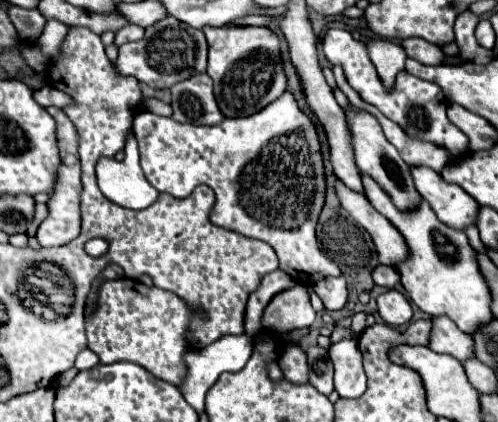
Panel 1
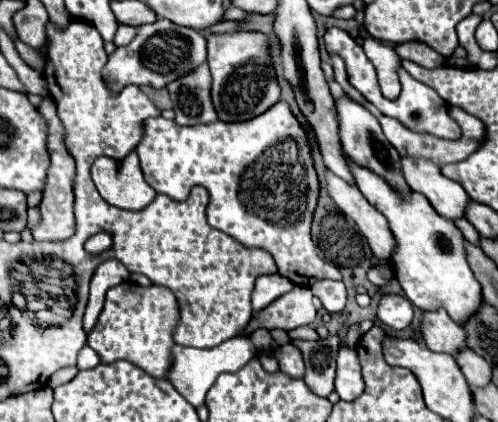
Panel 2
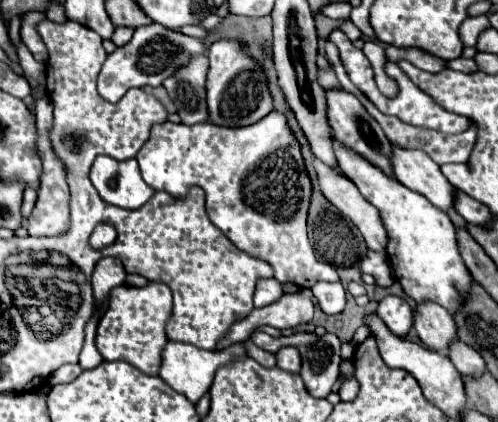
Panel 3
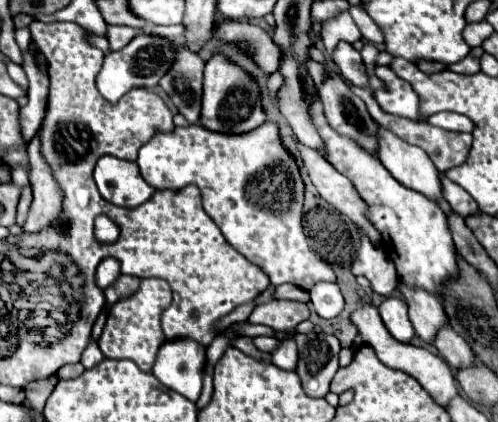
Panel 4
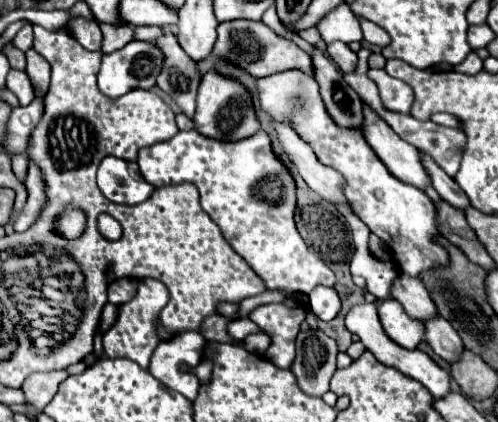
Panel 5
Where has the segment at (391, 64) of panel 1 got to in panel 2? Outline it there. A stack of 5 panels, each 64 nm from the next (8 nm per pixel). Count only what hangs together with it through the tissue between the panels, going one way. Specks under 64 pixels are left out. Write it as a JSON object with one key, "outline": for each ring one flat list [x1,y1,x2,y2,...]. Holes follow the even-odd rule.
{"outline":[[368,38,364,42,364,52,376,69,382,94,390,100,396,99,401,91,397,70,402,64,396,50,374,38]]}

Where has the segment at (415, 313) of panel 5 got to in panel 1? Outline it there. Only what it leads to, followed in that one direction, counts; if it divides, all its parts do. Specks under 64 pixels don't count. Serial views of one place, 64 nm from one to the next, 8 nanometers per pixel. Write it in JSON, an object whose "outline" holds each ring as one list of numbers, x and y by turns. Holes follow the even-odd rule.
{"outline":[[446,316,432,318,434,332,430,336,430,348,440,354,450,354,460,362,474,358,474,340]]}

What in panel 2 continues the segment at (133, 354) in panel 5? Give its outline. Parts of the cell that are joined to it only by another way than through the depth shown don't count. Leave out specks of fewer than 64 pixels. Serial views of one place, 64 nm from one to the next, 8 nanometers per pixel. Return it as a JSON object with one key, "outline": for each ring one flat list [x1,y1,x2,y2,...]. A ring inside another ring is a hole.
{"outline":[[122,282,108,288,104,308,88,334,88,346,96,350,102,362,128,360,140,366,154,378,168,378,172,366,174,330,180,324,180,306,174,294,164,286,140,286,136,282]]}

